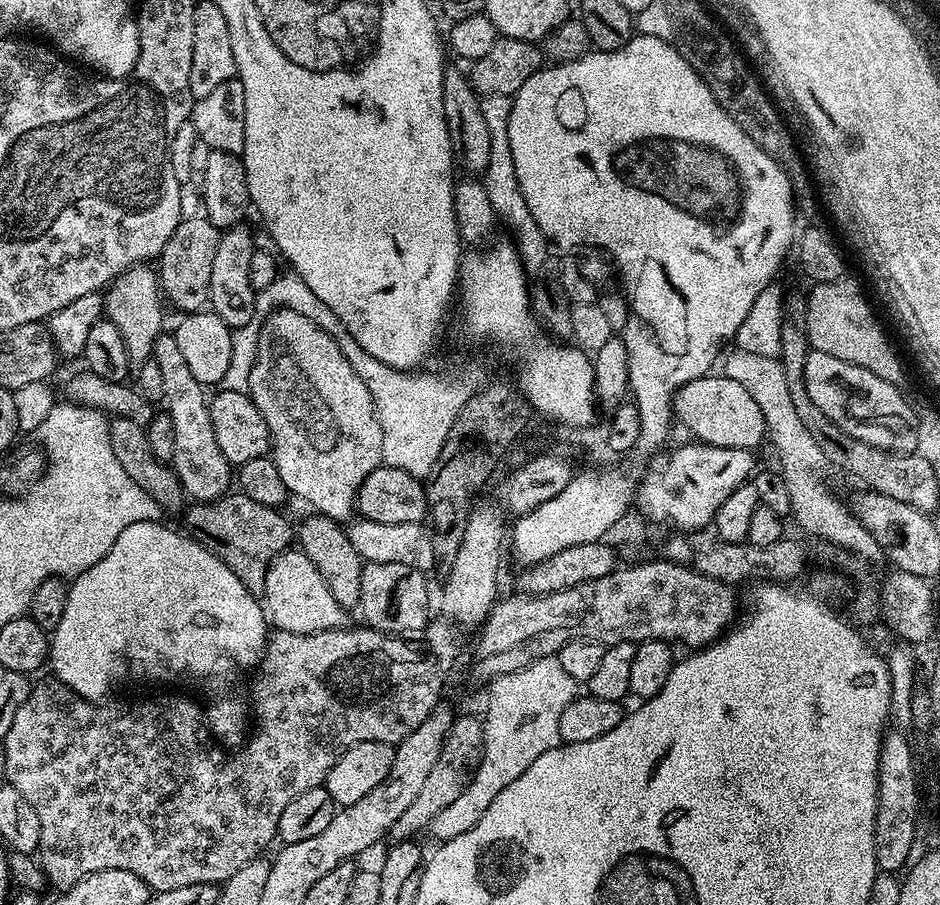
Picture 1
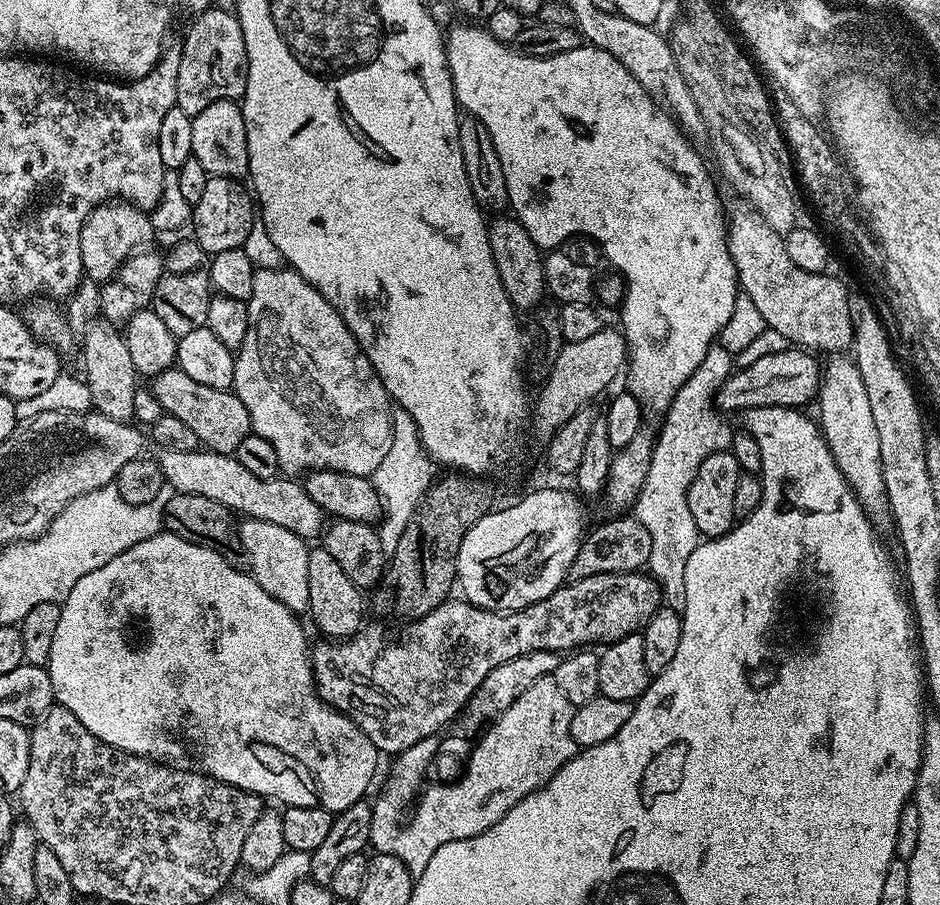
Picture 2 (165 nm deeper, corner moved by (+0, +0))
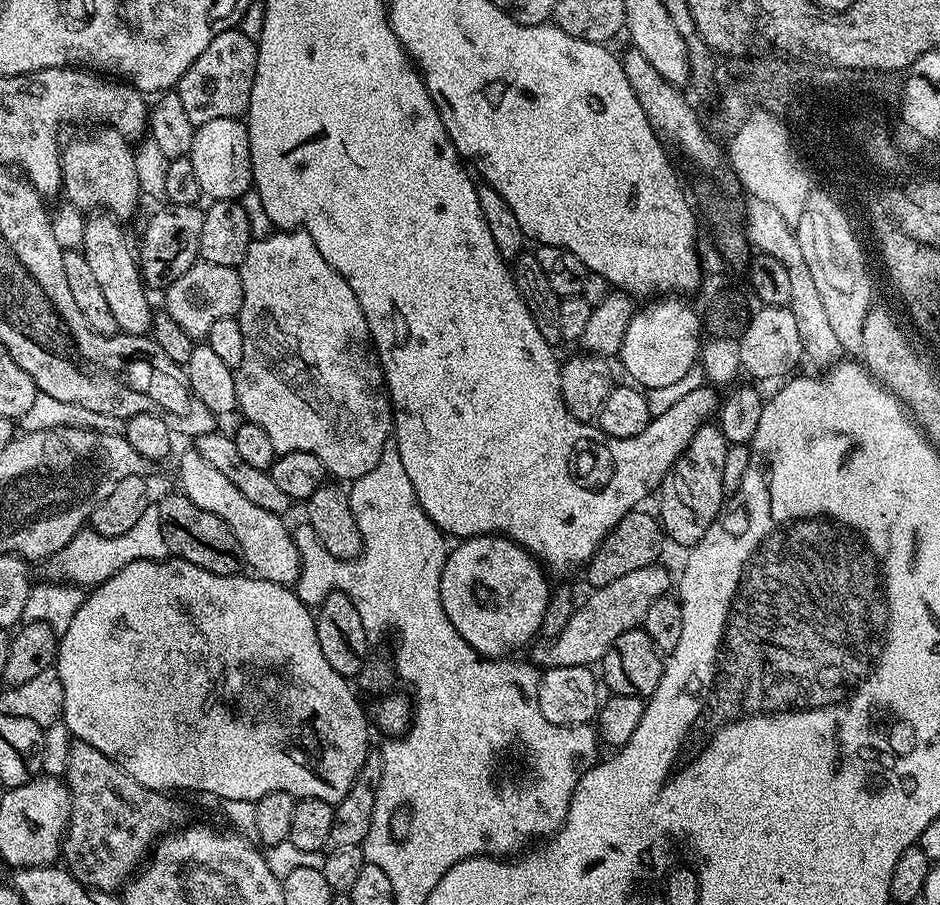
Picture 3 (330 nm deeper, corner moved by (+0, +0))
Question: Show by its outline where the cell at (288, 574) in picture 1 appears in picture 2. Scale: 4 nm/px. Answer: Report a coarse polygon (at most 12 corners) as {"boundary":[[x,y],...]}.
{"boundary":[[241,519],[252,579],[308,611],[309,545],[274,522]]}

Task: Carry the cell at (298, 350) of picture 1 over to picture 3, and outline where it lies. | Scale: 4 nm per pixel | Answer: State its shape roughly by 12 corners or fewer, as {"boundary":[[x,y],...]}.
{"boundary":[[303,230],[239,270],[236,407],[370,474],[393,435],[346,278]]}

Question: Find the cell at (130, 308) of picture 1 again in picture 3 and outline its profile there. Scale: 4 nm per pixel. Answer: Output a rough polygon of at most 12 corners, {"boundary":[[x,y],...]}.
{"boundary":[[107,126],[63,145],[69,205],[121,222],[142,201],[129,137]]}

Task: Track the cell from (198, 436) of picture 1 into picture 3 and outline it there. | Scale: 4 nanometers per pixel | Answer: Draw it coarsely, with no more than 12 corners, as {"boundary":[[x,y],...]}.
{"boundary":[[96,214],[82,251],[117,329],[147,336],[148,301],[125,225]]}

